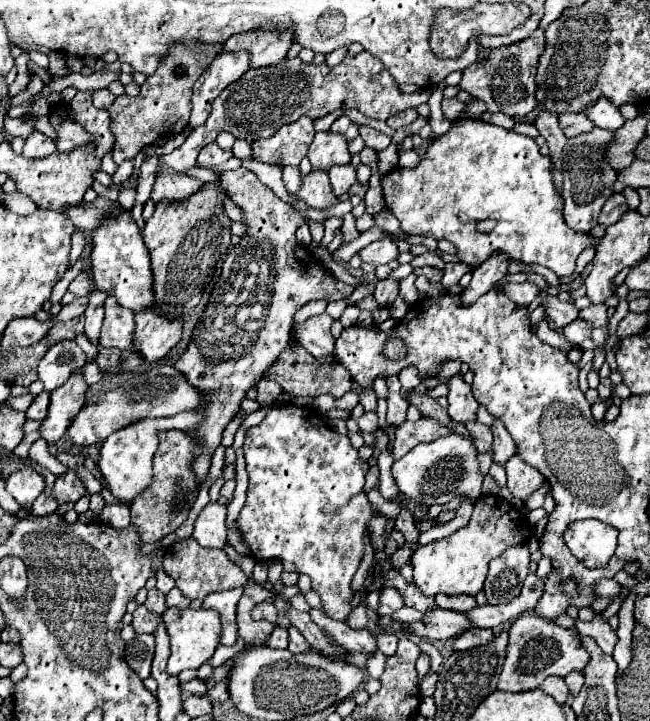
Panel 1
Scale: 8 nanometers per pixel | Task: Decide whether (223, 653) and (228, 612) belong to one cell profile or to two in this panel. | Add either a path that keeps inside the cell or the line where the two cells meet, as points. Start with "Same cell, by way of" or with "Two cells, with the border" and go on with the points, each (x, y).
Two cells, with the border (219, 644), (225, 646), (233, 646), (234, 644), (236, 644), (237, 639), (239, 637)

